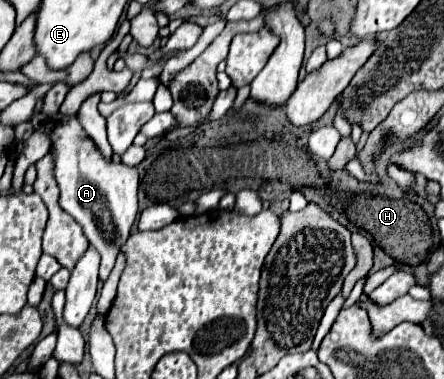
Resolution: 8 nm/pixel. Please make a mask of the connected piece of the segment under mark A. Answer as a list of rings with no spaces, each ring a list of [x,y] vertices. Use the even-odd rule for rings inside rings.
[[[44,99],[36,103],[36,113],[30,123],[36,131],[42,131],[50,139],[50,153],[54,161],[54,179],[60,189],[58,205],[70,213],[76,221],[80,221],[90,245],[102,255],[98,279],[104,283],[110,275],[116,255],[120,253],[120,245],[130,235],[130,227],[138,215],[138,169],[122,163],[106,161],[96,147],[96,143],[86,135],[76,115],[62,115],[60,111],[54,115],[46,115],[42,111]]]

